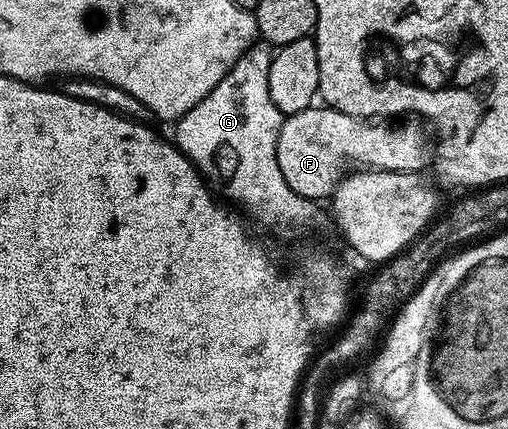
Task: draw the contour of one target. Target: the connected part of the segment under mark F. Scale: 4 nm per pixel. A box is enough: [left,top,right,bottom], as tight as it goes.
[276,106,390,202]

